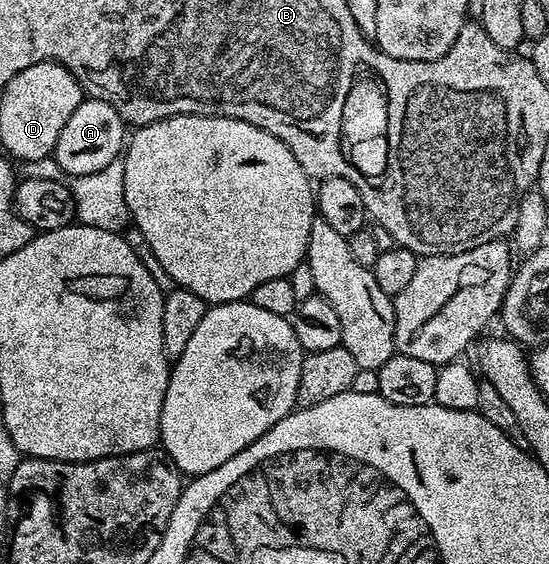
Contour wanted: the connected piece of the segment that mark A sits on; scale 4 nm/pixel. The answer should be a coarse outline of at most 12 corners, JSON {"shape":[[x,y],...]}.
{"shape":[[86,96],[60,131],[52,157],[71,179],[123,153],[127,123]]}

